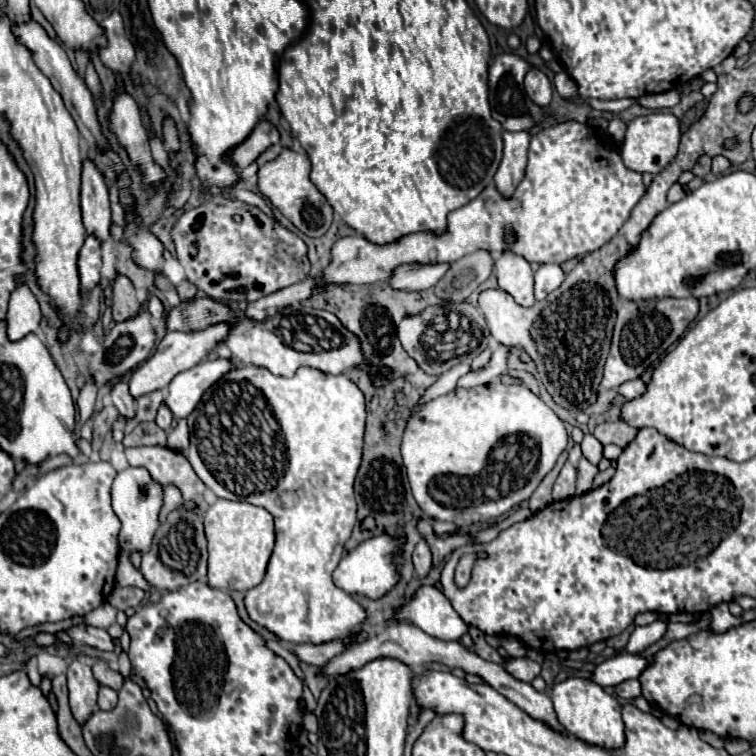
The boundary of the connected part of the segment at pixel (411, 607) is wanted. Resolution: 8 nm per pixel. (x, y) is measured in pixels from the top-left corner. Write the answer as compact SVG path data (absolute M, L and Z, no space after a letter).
M421 585L411 599L395 609L395 623L411 623L427 635L443 641L457 641L467 633L465 621L451 607L449 599L431 585Z

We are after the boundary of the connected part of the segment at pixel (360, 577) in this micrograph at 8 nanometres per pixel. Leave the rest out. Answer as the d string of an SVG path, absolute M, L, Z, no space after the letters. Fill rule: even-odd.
M387 535L363 541L357 549L349 551L341 559L337 569L333 571L333 583L339 589L347 591L349 595L361 593L361 595L367 595L369 599L379 599L381 595L385 595L399 581L399 573L397 573L397 569L393 565L393 555L395 555L399 543L401 543L399 539L391 539Z

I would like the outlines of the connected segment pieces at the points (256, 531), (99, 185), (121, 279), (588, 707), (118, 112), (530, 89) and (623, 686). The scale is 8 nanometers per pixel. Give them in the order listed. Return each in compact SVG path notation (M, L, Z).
M217 499L203 519L209 547L209 585L223 591L249 591L257 587L263 581L275 545L271 513L251 503Z
M91 159L83 161L81 173L81 209L83 225L87 233L97 233L101 241L109 239L111 209L109 209L109 189L103 173Z
M117 275L113 279L113 321L125 321L125 317L133 317L139 305L141 303L137 301L133 283L125 275Z
M569 677L559 681L551 689L551 701L557 715L557 721L565 727L569 735L575 735L587 743L603 745L607 749L621 747L625 743L623 721L621 721L621 705L613 695L607 695L601 685L589 679Z
M123 93L121 97L117 97L113 113L111 113L111 129L115 131L119 143L127 149L129 157L141 169L143 183L147 187L153 187L153 185L161 183L165 173L151 157L147 133L143 129L137 103L133 101L131 95Z
M531 67L531 69L527 71L527 75L525 75L525 93L527 93L537 105L547 107L547 105L551 103L553 89L555 89L553 83L549 81L549 77L547 77L543 71L539 71L539 69L535 69L535 67Z
M629 679L629 681L619 683L619 685L615 687L615 693L617 693L619 697L631 701L631 699L635 699L635 697L641 695L641 685L639 685L637 679Z

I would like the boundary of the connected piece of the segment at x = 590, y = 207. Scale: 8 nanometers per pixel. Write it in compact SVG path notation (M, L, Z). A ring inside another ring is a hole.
M561 123L543 129L531 139L525 179L509 199L497 193L493 185L487 187L467 205L447 215L447 229L441 235L433 231L417 231L385 245L371 243L363 235L343 237L333 245L331 263L321 271L319 279L307 277L295 285L269 293L249 303L243 313L247 319L265 321L281 309L309 299L319 281L325 287L385 283L399 265L453 263L465 253L473 253L477 249L501 253L501 249L505 249L505 229L511 229L517 237L513 251L521 253L521 257L529 263L559 265L575 255L589 253L605 245L605 241L609 241L609 237L613 237L613 233L617 233L617 229L625 223L625 217L629 217L633 205L637 205L643 193L645 185L641 181L641 173L627 169L617 149L611 149L609 145L607 161L603 159L599 141L591 135L591 129L585 123Z

